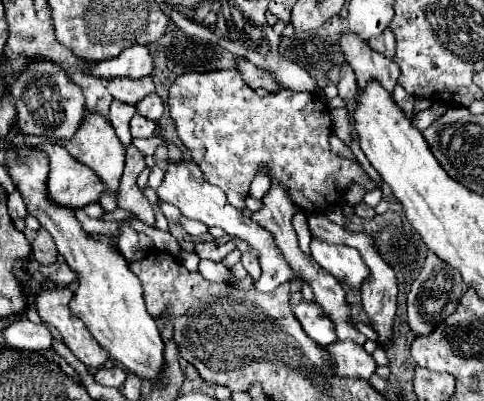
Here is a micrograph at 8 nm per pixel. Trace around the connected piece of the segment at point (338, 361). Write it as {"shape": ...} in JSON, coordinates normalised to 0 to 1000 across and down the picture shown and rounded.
{"shape":[[[709,848],[680,858],[676,868],[676,898],[680,898],[680,928],[705,938],[705,943],[750,943],[762,948],[775,928],[779,908],[771,893],[750,873],[750,863]]]}

